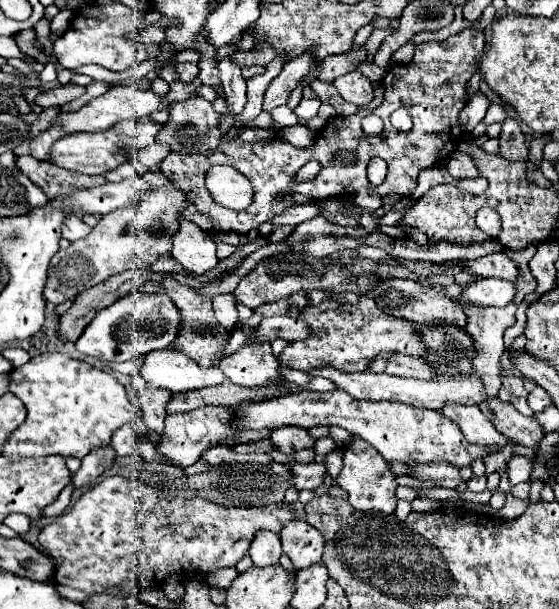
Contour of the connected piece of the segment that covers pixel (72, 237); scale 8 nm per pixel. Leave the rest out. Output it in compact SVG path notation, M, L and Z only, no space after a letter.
M64 213L62 221L62 237L68 241L78 241L90 233L90 227L74 213Z

